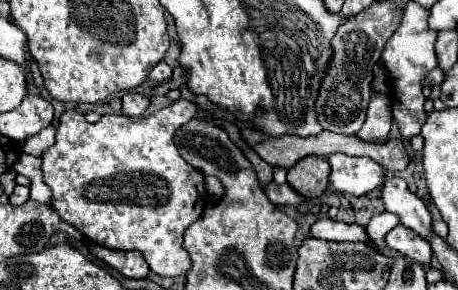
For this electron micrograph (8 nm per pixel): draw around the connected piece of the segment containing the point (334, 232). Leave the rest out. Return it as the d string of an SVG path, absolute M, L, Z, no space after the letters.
M321 218L311 226L313 238L321 240L335 240L335 242L365 242L369 244L369 236L359 224L345 224L331 218Z

